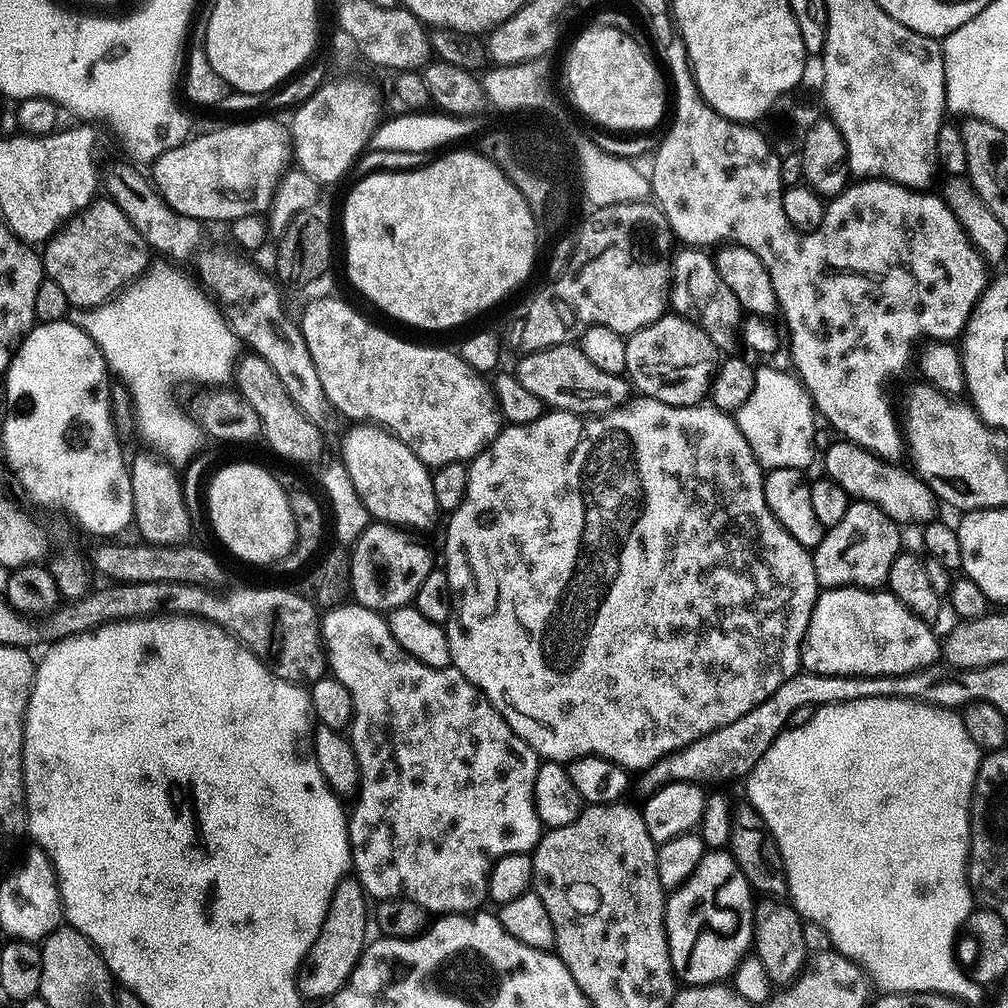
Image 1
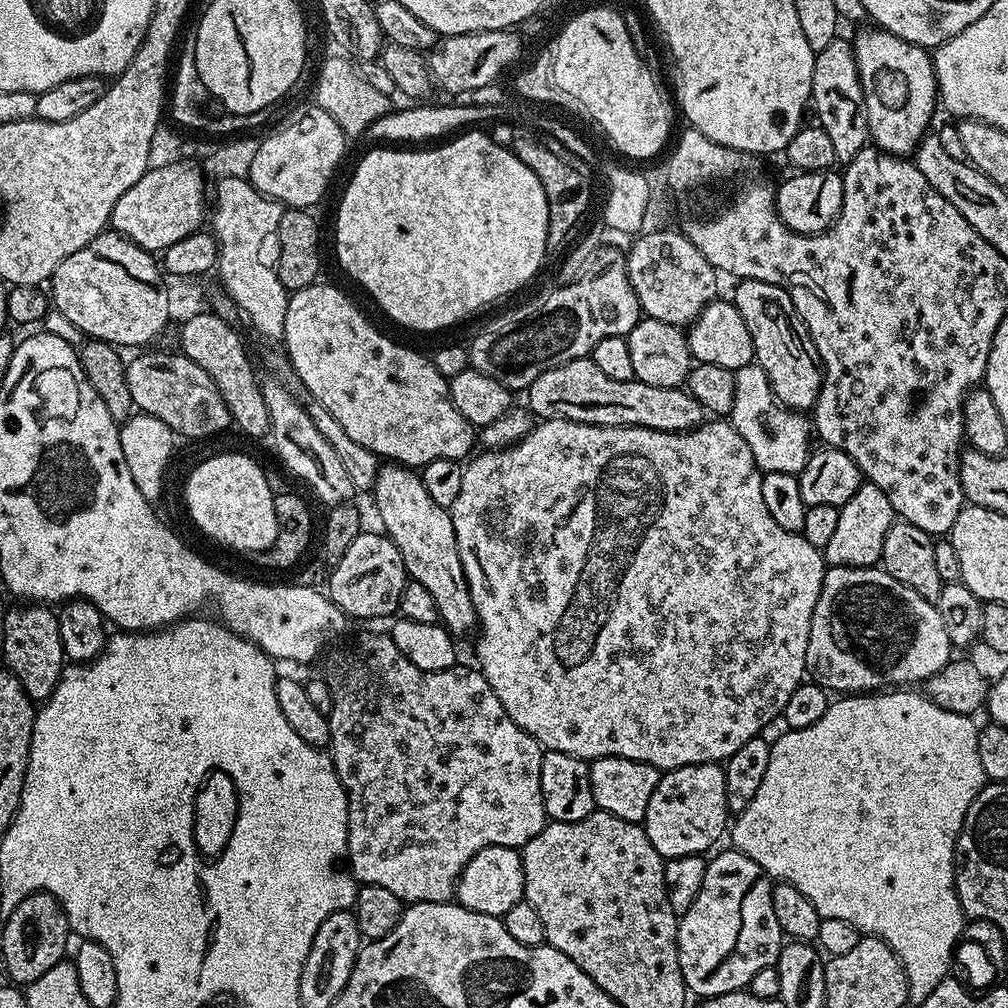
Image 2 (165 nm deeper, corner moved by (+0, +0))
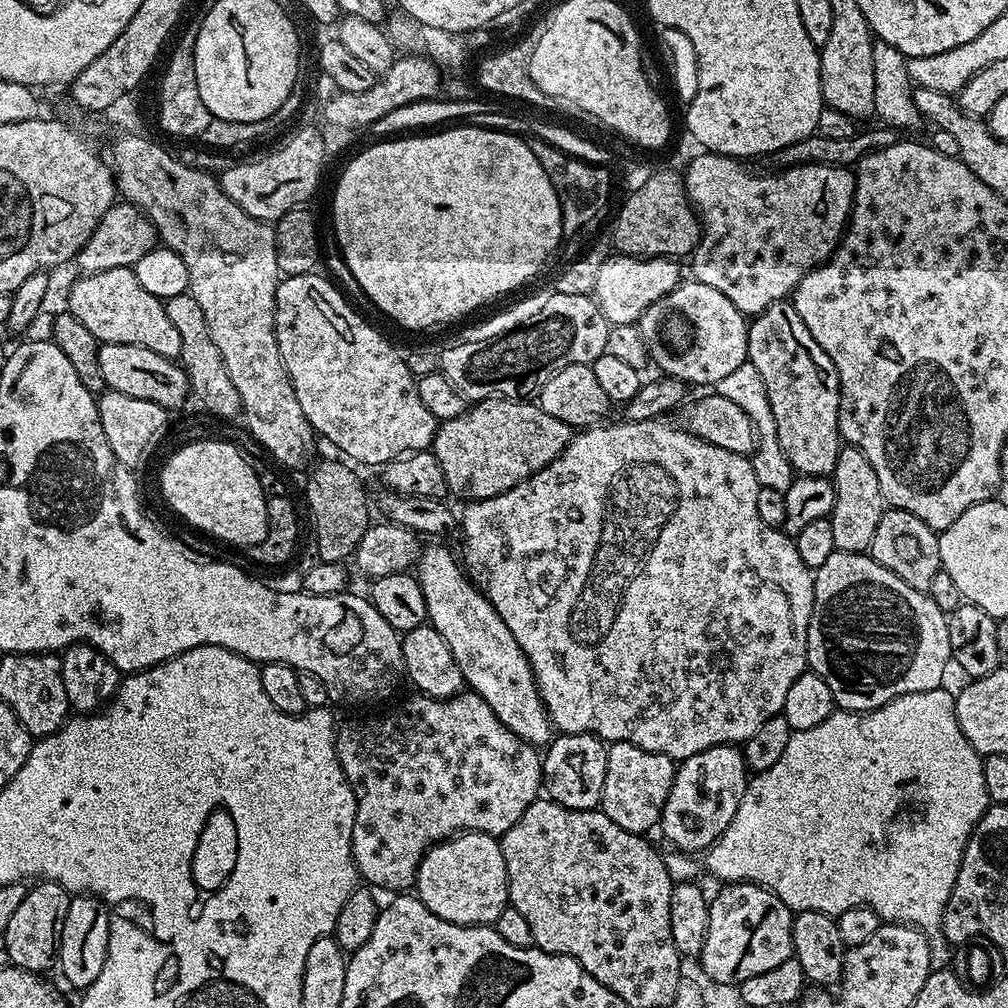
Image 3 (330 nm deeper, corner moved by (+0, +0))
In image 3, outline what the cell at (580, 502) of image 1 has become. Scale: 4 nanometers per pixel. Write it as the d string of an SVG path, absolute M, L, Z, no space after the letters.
M657 418L646 422L605 423L603 426L589 426L577 431L566 446L566 450L562 450L562 454L558 454L558 458L554 458L554 462L550 462L550 466L538 470L530 478L518 482L518 486L514 486L494 498L465 503L463 505L464 516L462 512L458 524L462 529L462 536L464 532L464 544L468 547L469 554L484 567L484 572L488 575L486 595L489 602L502 618L502 622L506 622L506 626L510 626L510 634L514 634L514 642L518 642L518 646L524 651L530 662L536 685L540 691L540 697L544 703L544 708L548 712L548 719L552 721L553 729L560 734L590 732L592 735L600 737L601 740L613 744L630 742L642 750L666 754L670 759L679 762L698 754L702 750L710 750L719 744L743 745L745 740L749 740L754 734L758 734L758 730L762 726L762 722L766 722L766 718L774 718L783 713L786 693L790 690L790 686L794 686L796 679L808 668L808 627L810 626L812 607L814 606L814 582L816 577L813 569L808 568L806 562L802 562L802 558L798 558L795 539L780 528L771 528L766 522L762 522L762 518L758 515L760 483L758 478L754 478L751 459L734 454L730 450L722 450L722 446L714 446L710 442L690 434L683 426L677 426L675 423L673 423L674 425L667 424L668 422L667 419Z

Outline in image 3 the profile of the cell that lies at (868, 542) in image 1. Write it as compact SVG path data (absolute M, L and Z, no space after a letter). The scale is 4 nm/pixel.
M841 447L830 479L836 495L830 517L836 551L867 553L872 546L874 530L878 530L878 522L882 522L886 510L882 486L878 486L878 474L874 474L870 458L857 448Z

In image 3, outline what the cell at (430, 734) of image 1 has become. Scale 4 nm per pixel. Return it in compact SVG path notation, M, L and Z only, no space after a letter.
M465 690L456 696L447 696L444 700L423 694L412 696L390 716L368 720L365 724L348 724L345 728L343 725L336 733L336 753L342 770L356 795L354 834L352 835L352 857L356 863L356 871L365 885L373 889L389 888L389 893L392 894L403 893L415 885L420 859L428 853L432 845L442 840L449 840L451 836L459 836L462 832L481 832L487 836L499 838L506 830L510 830L510 826L514 826L514 822L518 822L518 818L522 818L522 814L526 814L526 806L534 803L542 792L541 753L533 745L518 738L518 734L511 732L498 718L498 714L490 710L490 702L486 702L486 698L482 698L471 690Z

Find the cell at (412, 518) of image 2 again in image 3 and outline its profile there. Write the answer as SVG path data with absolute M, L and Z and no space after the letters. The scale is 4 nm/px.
M440 542L429 544L432 545L421 551L418 561L418 579L428 611L427 623L446 638L446 646L450 646L458 670L462 670L465 685L490 702L490 710L498 714L501 722L527 744L547 745L554 736L552 721L548 719L530 662L518 642L514 642L510 626L502 622L487 595L468 581L455 554L443 548Z

